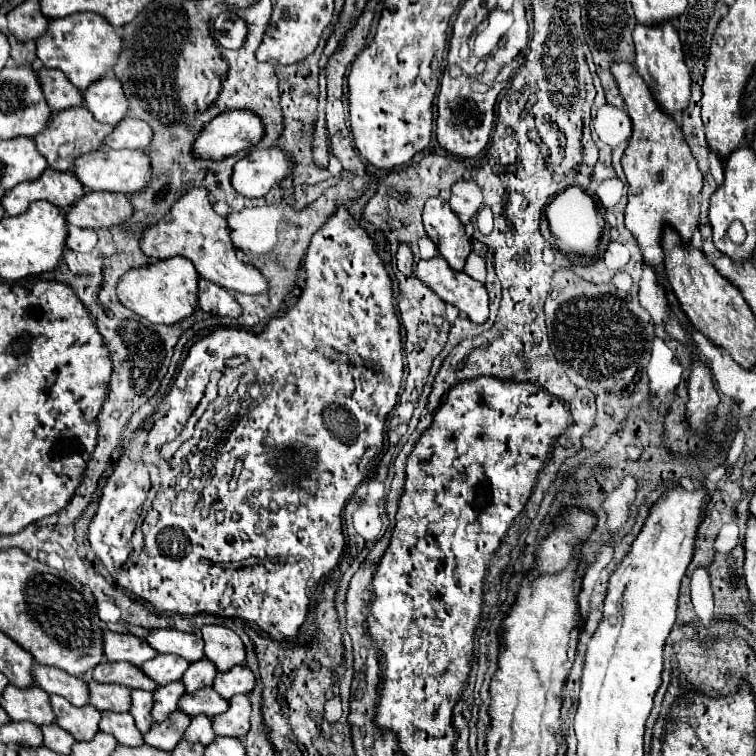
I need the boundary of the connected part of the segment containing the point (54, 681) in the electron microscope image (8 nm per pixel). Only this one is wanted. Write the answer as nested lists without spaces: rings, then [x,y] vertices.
[[[35,665],[33,677],[39,683],[39,687],[47,691],[49,695],[51,693],[61,695],[75,707],[83,707],[89,703],[87,683],[77,677],[71,677],[69,673],[63,673],[61,669],[47,667],[47,665]]]

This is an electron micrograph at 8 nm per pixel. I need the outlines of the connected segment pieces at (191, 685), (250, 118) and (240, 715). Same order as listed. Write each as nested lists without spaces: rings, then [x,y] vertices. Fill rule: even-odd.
[[[207,659],[191,663],[187,673],[183,675],[183,685],[185,685],[187,693],[195,693],[203,687],[211,687],[215,673],[217,673],[215,665],[211,665],[211,661],[207,661]]]
[[[225,111],[211,119],[195,141],[195,153],[203,159],[225,159],[255,147],[263,139],[263,123],[255,113]]]
[[[235,695],[229,701],[229,711],[213,717],[213,731],[223,737],[243,739],[251,729],[249,715],[251,715],[251,703],[247,695]]]

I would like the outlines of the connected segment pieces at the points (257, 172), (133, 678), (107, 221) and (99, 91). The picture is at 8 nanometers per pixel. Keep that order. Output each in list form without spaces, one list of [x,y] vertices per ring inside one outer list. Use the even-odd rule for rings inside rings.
[[[273,145],[271,149],[253,149],[233,167],[231,183],[245,197],[263,197],[271,187],[279,185],[293,173],[291,155]]]
[[[103,661],[93,669],[93,679],[101,683],[117,683],[127,689],[145,689],[153,691],[157,687],[155,681],[151,681],[139,667],[131,663],[109,663]]]
[[[87,193],[79,199],[71,211],[67,211],[67,223],[89,229],[109,229],[129,221],[133,205],[125,193]]]
[[[107,75],[93,83],[85,91],[85,105],[97,121],[109,125],[119,125],[119,121],[123,121],[123,117],[129,113],[123,85],[119,85],[119,79],[115,75]]]

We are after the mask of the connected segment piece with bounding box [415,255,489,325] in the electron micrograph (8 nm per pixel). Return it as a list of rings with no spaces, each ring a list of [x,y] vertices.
[[[441,255],[429,261],[419,261],[415,267],[415,275],[445,303],[455,305],[473,323],[481,325],[487,321],[489,297],[485,285],[465,273],[453,271]]]

